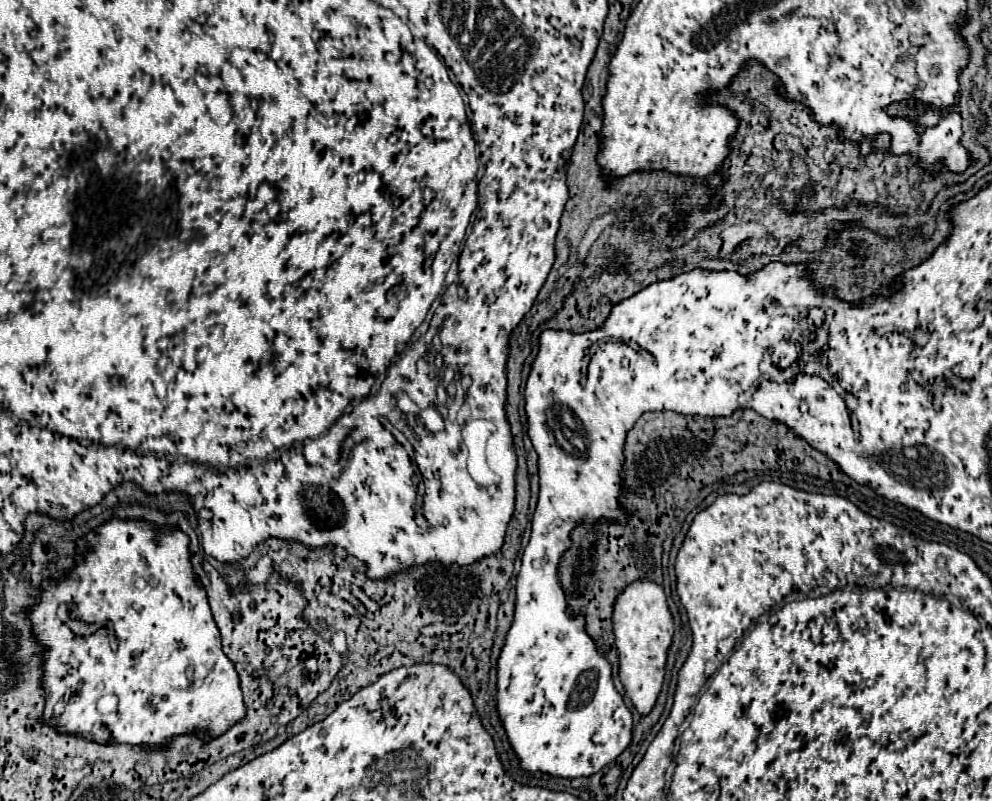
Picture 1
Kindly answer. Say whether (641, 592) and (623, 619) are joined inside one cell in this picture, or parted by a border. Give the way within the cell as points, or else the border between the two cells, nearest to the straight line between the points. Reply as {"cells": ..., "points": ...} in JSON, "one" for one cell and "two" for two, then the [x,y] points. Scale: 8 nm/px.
{"cells":"one","points":[[628,610]]}

